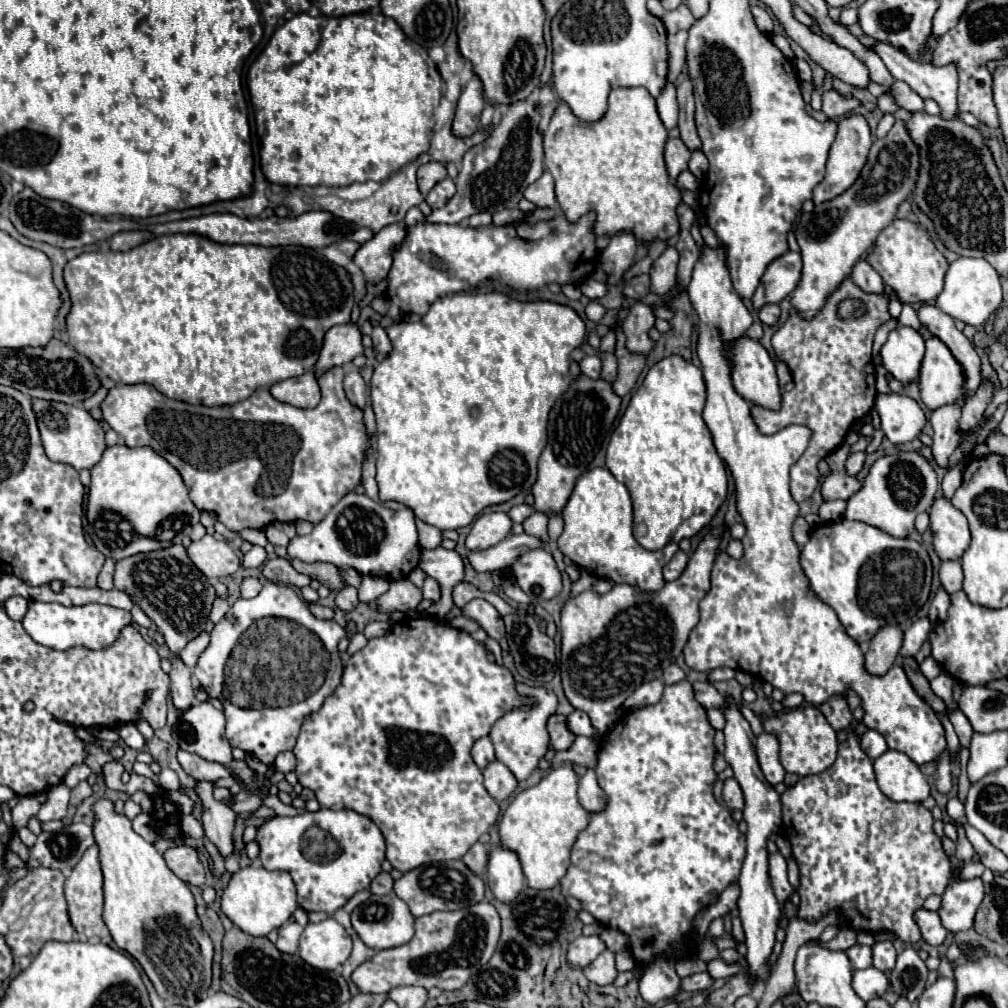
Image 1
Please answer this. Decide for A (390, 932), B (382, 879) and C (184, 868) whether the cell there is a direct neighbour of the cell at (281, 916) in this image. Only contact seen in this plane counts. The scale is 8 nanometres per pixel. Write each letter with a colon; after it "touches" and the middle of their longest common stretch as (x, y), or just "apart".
A: apart
B: apart
C: apart

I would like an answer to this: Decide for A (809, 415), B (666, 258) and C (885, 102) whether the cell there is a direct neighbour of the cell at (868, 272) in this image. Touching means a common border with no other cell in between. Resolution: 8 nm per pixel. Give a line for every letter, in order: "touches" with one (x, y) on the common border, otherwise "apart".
A: touches (863, 290)
B: apart
C: apart

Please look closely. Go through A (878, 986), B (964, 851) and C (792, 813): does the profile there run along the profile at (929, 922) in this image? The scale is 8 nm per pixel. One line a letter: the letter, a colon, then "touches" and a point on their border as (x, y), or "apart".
A: apart
B: apart
C: touches (917, 923)

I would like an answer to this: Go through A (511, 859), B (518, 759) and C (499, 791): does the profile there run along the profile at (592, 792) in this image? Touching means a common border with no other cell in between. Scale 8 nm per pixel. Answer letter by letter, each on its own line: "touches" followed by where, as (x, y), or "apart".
A: apart
B: apart
C: apart

